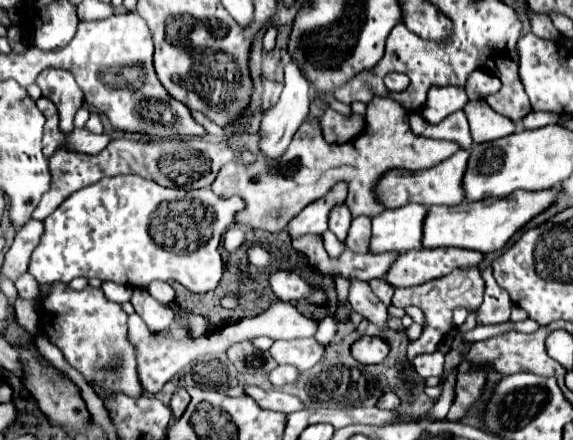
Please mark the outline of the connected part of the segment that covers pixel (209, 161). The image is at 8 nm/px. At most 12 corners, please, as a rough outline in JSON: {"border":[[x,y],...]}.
{"border":[[112,140],[96,156],[58,150],[32,218],[106,176],[206,188],[236,156],[224,140]]}

